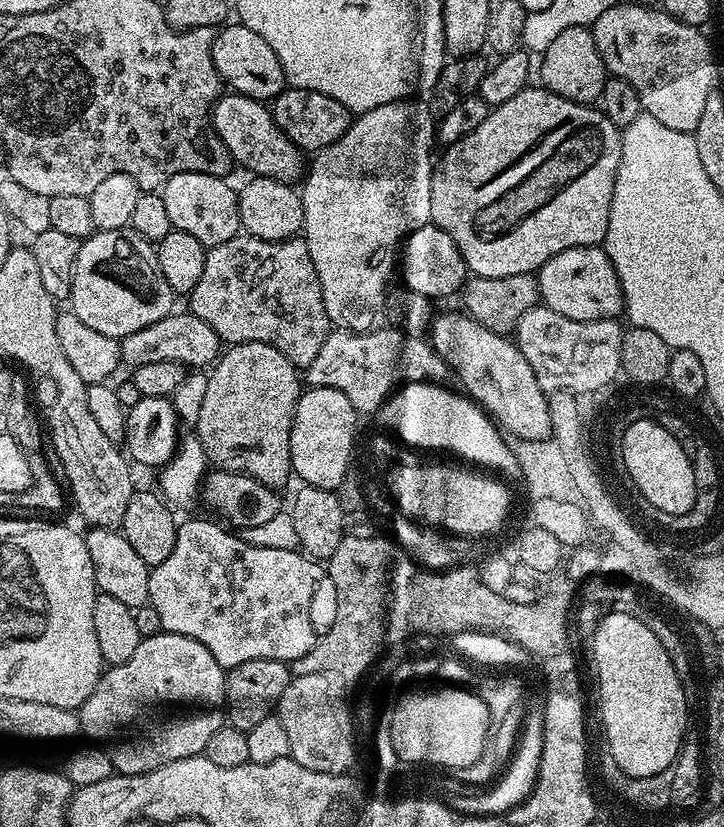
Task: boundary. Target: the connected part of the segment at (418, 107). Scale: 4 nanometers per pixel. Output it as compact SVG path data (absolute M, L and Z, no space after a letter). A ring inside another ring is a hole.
M405 98L403 100L395 100L394 102L390 102L389 104L383 104L382 106L374 106L374 110L366 110L365 112L359 113L353 119L352 125L348 127L346 130L346 134L342 134L342 138L338 138L338 142L334 142L330 146L326 146L325 148L321 148L319 152L315 153L311 157L312 165L307 165L306 168L306 175L303 177L304 180L304 188L301 187L299 189L300 197L302 198L302 214L304 215L304 226L302 229L302 239L306 242L306 246L310 250L310 262L314 262L314 270L318 274L318 282L322 286L322 302L326 302L326 314L328 317L331 318L333 325L337 329L340 330L347 330L350 332L372 332L375 328L381 327L385 323L386 320L386 313L385 313L385 304L387 302L387 294L390 289L390 282L388 279L392 276L392 267L397 267L398 264L398 249L403 245L404 241L407 240L409 234L414 230L418 230L422 226L426 226L430 223L432 219L432 215L430 214L430 186L432 185L432 170L434 167L434 160L432 156L432 140L434 144L434 137L437 135L438 132L438 124L437 121L434 119L434 113L429 107L427 103L424 104L420 100L412 100L413 98Z

